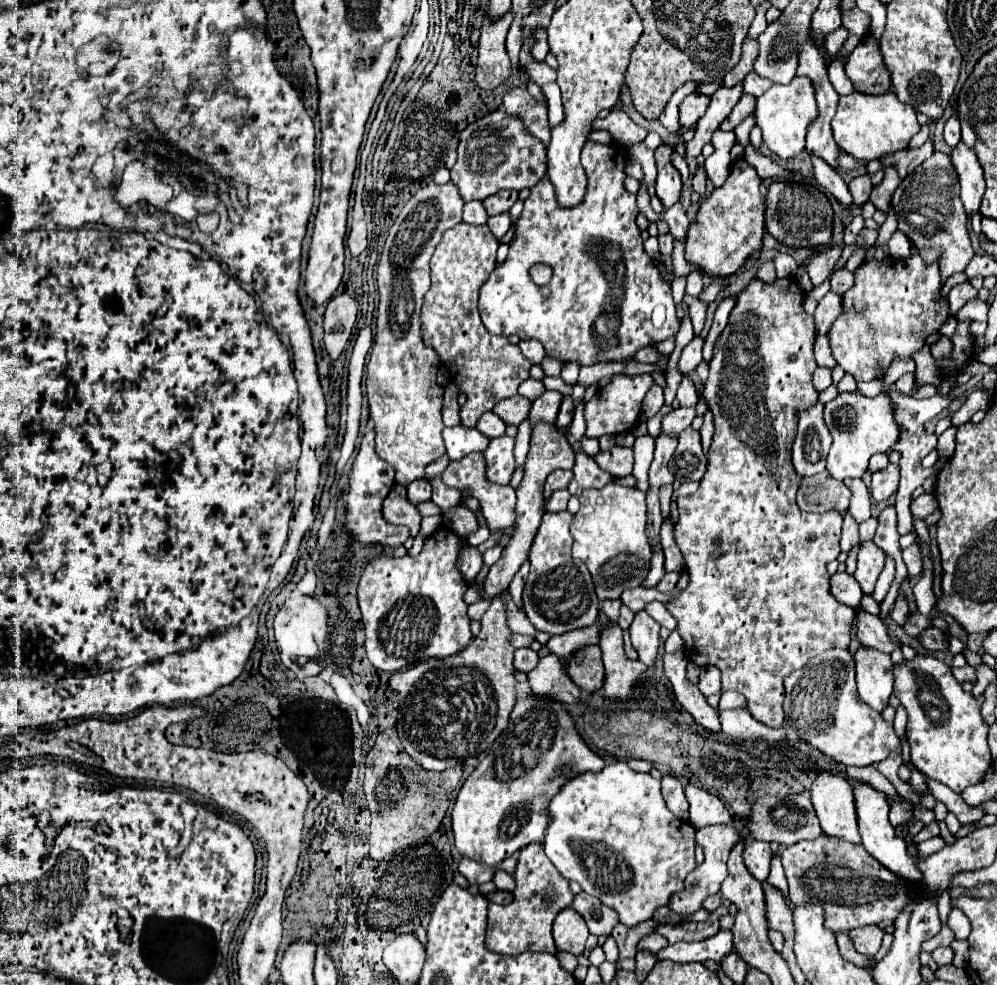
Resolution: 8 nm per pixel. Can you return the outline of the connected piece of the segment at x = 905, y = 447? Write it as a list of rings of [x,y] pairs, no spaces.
[[[971,379],[967,385],[957,385],[957,389],[953,389],[947,397],[939,397],[939,395],[933,395],[929,399],[915,399],[911,395],[905,395],[901,391],[897,391],[895,385],[887,385],[883,389],[883,393],[891,399],[893,403],[893,415],[895,415],[895,423],[899,425],[899,441],[895,443],[893,451],[899,451],[901,453],[901,459],[899,459],[899,469],[901,469],[901,483],[899,483],[899,489],[897,489],[897,501],[895,501],[895,511],[897,511],[897,530],[901,535],[907,535],[913,531],[913,515],[911,515],[911,493],[923,485],[923,481],[931,475],[935,475],[933,469],[923,469],[921,465],[921,459],[931,453],[937,445],[937,435],[927,435],[923,425],[925,421],[933,419],[935,415],[939,415],[943,409],[949,407],[949,403],[953,399],[957,399],[959,395],[963,395],[967,389],[973,389],[975,387],[975,381]]]

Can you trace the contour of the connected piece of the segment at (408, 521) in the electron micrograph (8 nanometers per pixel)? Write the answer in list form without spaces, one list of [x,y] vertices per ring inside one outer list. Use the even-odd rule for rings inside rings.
[[[395,485],[391,493],[387,495],[383,503],[383,517],[389,523],[401,523],[411,529],[411,535],[415,537],[419,527],[421,527],[421,515],[415,505],[409,503],[407,499],[407,489],[403,485]]]

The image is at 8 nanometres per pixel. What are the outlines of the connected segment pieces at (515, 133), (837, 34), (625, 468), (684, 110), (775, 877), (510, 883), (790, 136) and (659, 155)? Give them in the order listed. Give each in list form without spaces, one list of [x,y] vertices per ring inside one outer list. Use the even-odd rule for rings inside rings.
[[[497,109],[459,133],[457,163],[451,169],[451,183],[459,189],[463,201],[483,201],[501,189],[531,189],[545,175],[545,169],[545,145],[525,129],[517,115],[507,115],[503,109]]]
[[[843,27],[835,29],[833,33],[827,33],[825,35],[825,43],[823,43],[825,51],[831,53],[831,57],[833,57],[833,53],[837,53],[841,49],[841,45],[843,45],[845,39],[847,39],[847,29],[843,29]]]
[[[615,445],[607,451],[599,451],[593,459],[603,471],[615,477],[627,477],[633,471],[633,449],[627,449],[627,447]]]
[[[697,93],[687,95],[683,99],[683,103],[679,105],[679,123],[681,123],[681,127],[693,127],[699,121],[699,117],[703,117],[707,105],[709,105],[709,97],[697,95]]]
[[[775,855],[775,857],[773,857],[773,861],[771,861],[771,873],[769,873],[769,877],[767,877],[767,879],[771,879],[771,887],[777,887],[777,885],[779,885],[779,889],[783,891],[785,903],[789,905],[787,879],[785,879],[785,875],[783,875],[783,867],[781,867],[781,859],[779,859],[779,855]]]
[[[497,869],[493,883],[495,883],[497,889],[501,889],[501,891],[513,891],[513,889],[515,889],[515,877],[509,875],[509,873],[505,873],[503,869]]]
[[[793,77],[789,85],[773,85],[761,97],[757,97],[757,125],[763,129],[763,141],[779,159],[791,159],[805,151],[807,127],[819,115],[815,89],[807,77]]]
[[[661,145],[655,149],[655,161],[657,161],[657,197],[661,199],[663,207],[669,209],[679,201],[681,193],[681,175],[671,165],[671,153],[673,147]]]

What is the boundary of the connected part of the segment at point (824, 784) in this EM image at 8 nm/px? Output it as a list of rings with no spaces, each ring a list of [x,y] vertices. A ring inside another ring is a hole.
[[[817,773],[811,787],[811,803],[821,821],[823,835],[861,843],[851,783],[841,775]]]

